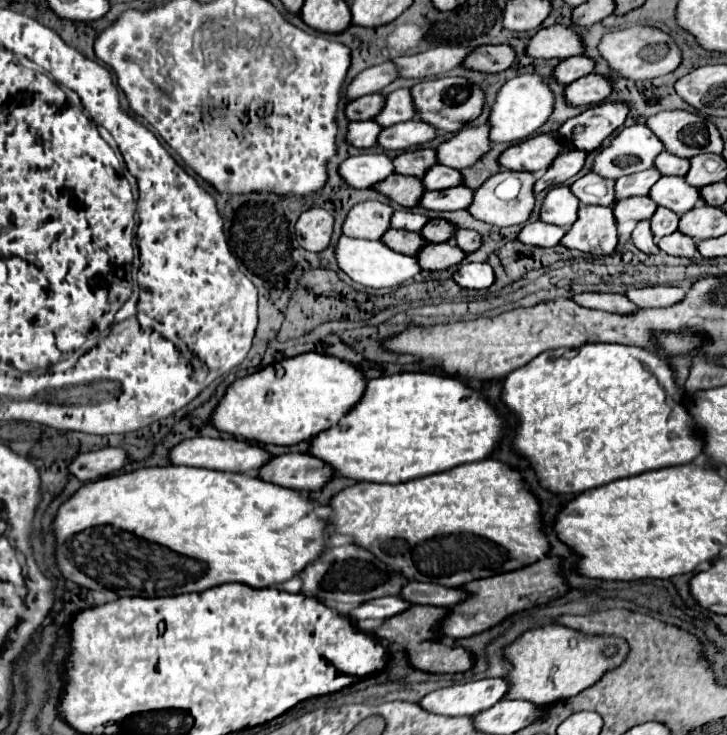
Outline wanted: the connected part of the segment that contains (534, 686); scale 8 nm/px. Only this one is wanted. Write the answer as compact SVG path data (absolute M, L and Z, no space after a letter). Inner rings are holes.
M543 625L539 629L531 629L505 649L505 657L513 665L513 671L507 677L511 687L505 699L523 699L535 705L549 705L561 699L575 697L589 685L601 681L601 677L609 673L609 669L621 667L627 655L629 643L613 635L585 635L563 625ZM607 641L613 641L619 647L615 657L603 655L603 647L607 645Z

